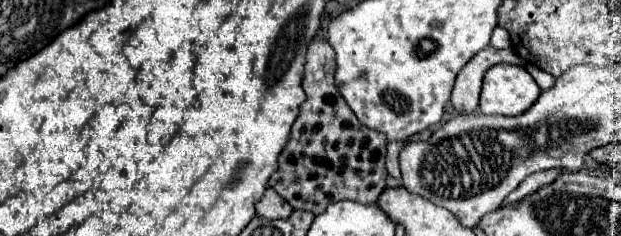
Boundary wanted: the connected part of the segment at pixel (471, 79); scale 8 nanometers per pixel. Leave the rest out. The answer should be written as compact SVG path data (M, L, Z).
M484 48L484 52L478 52L458 74L454 90L452 90L452 106L456 112L474 112L478 108L478 96L482 88L482 76L484 72L500 62L508 64L522 64L520 56L516 56L514 48L498 50L498 48Z

